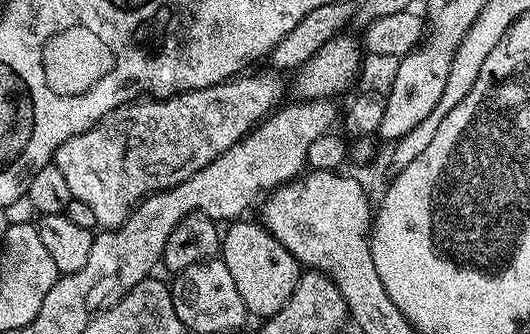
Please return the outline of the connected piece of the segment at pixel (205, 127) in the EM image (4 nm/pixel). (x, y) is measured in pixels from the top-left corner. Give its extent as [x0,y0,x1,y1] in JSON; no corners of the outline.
[53,72,286,227]

